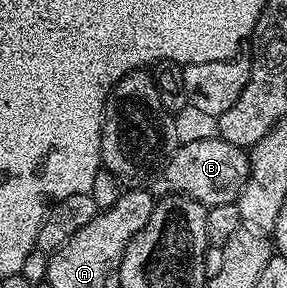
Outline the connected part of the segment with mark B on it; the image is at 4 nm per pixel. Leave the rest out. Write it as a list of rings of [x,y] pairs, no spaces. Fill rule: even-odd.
[[[221,139],[180,143],[173,155],[167,159],[165,167],[160,168],[154,177],[154,191],[159,194],[186,194],[197,202],[207,205],[208,208],[222,204],[234,204],[239,199],[241,190],[251,173],[251,162],[248,153],[242,148],[233,146]]]

